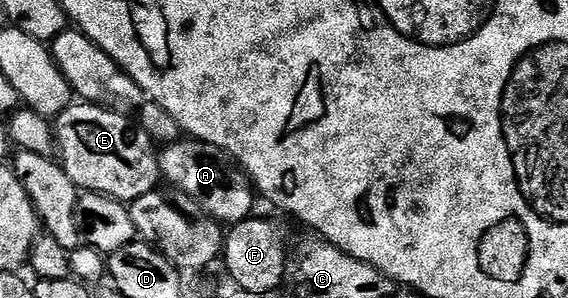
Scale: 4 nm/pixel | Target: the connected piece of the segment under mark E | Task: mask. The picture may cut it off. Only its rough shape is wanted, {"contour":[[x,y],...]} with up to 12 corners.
{"contour":[[73,103],[58,160],[77,189],[131,203],[161,184],[131,116]]}

